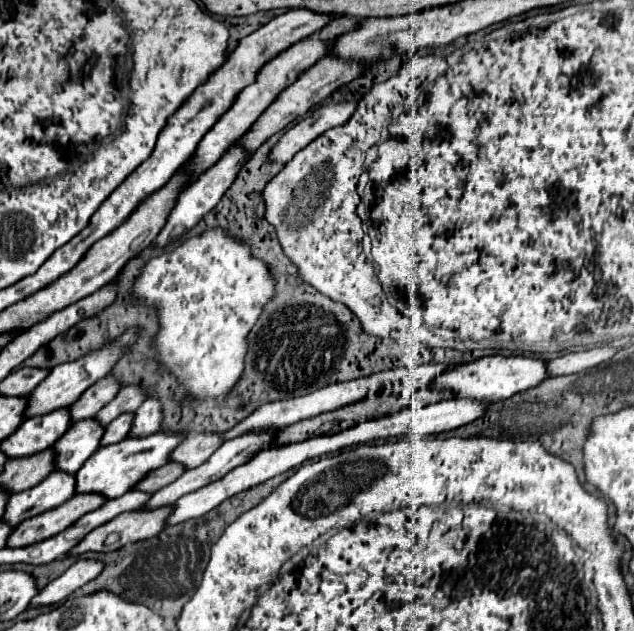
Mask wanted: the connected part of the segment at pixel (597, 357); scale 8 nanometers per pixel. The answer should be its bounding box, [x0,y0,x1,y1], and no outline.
[546,347,616,375]

